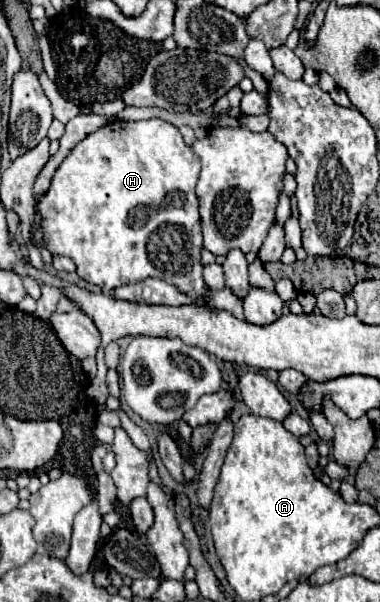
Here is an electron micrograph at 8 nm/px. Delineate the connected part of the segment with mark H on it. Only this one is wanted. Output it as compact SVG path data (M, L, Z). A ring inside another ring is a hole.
M158 117L146 121L112 121L90 133L70 151L54 173L48 193L36 203L36 213L46 223L46 249L70 257L76 263L76 273L84 281L98 285L104 293L146 277L160 277L174 283L182 293L204 295L206 283L200 263L202 233L194 193L198 175L200 159L172 123Z

